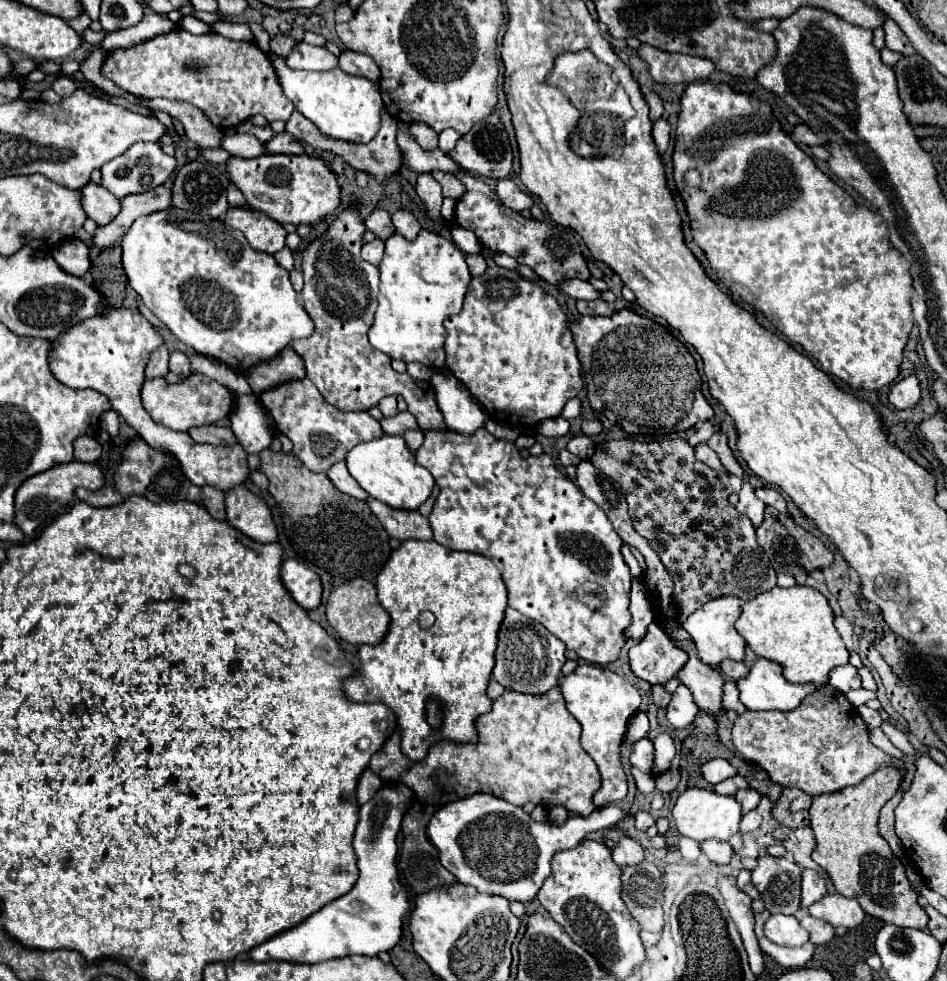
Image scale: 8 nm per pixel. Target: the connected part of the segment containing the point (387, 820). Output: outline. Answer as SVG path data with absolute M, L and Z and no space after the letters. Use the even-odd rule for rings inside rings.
M399 785L399 789L391 789L391 787L383 787L383 789L379 789L377 791L377 795L371 799L371 801L367 801L365 805L361 805L361 815L359 815L359 823L357 823L357 829L355 829L355 837L353 837L353 849L355 849L355 855L357 855L357 867L359 867L359 879L357 879L357 883L355 883L355 887L347 893L347 895L343 895L343 897L339 897L339 899L335 899L335 901L331 901L331 903L327 903L323 909L319 909L317 913L313 913L309 919L305 919L299 927L293 927L293 929L289 929L289 931L285 931L285 933L281 933L281 935L275 935L273 939L269 939L269 941L265 941L265 943L261 943L261 947L255 947L249 955L251 955L251 959L255 959L255 961L269 961L269 959L279 959L279 961L295 961L295 963L319 963L319 961L327 961L327 959L339 959L339 957L347 957L347 955L365 955L365 957L377 957L379 953L389 953L397 943L399 943L399 939L401 939L401 931L403 931L403 917L407 915L407 911L409 911L409 899L407 899L407 891L405 891L405 887L401 885L401 881L399 881L399 871L397 871L397 863L395 863L395 859L397 859L397 843L395 843L395 839L397 839L397 831L399 831L399 827L401 827L401 819L403 819L403 809L399 809L399 803L411 803L411 799L413 799L413 791L409 789L409 787L405 787L405 785ZM353 901L359 901L359 907L353 907Z

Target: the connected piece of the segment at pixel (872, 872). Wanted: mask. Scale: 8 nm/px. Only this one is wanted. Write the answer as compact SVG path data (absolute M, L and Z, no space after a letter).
M881 767L855 787L847 787L837 793L813 795L809 815L817 847L811 857L827 871L837 893L857 899L867 915L901 927L925 929L929 919L917 903L917 895L909 885L905 867L877 831L879 811L895 795L899 781L901 775L895 767Z

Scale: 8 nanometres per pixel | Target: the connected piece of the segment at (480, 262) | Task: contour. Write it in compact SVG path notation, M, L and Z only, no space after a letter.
M481 255L465 257L465 259L467 259L469 271L471 271L471 275L473 275L473 277L477 277L477 275L481 275L481 273L485 273L485 271L487 271L487 263L485 263L485 259L483 259Z

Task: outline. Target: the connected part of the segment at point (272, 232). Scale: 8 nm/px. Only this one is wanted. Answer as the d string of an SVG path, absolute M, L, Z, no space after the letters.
M229 207L223 221L233 229L239 229L247 237L249 245L257 251L273 255L285 247L285 227L261 211L251 207Z

